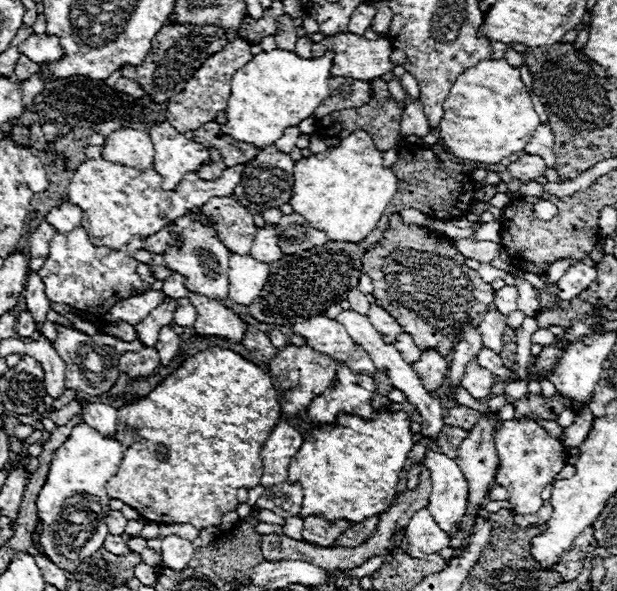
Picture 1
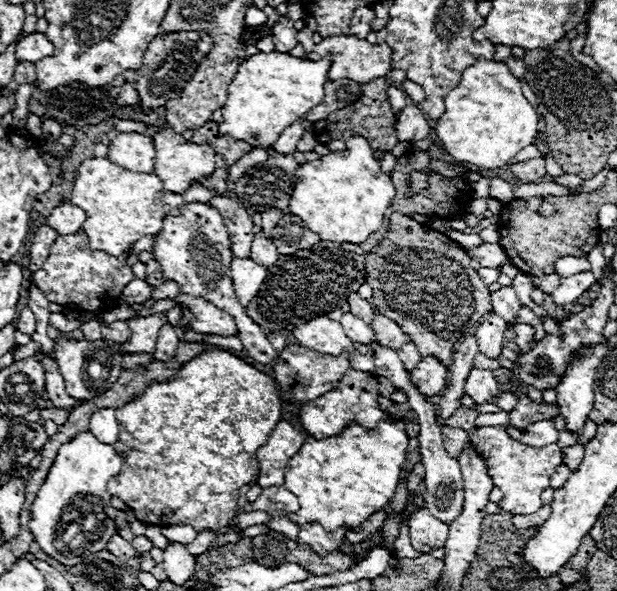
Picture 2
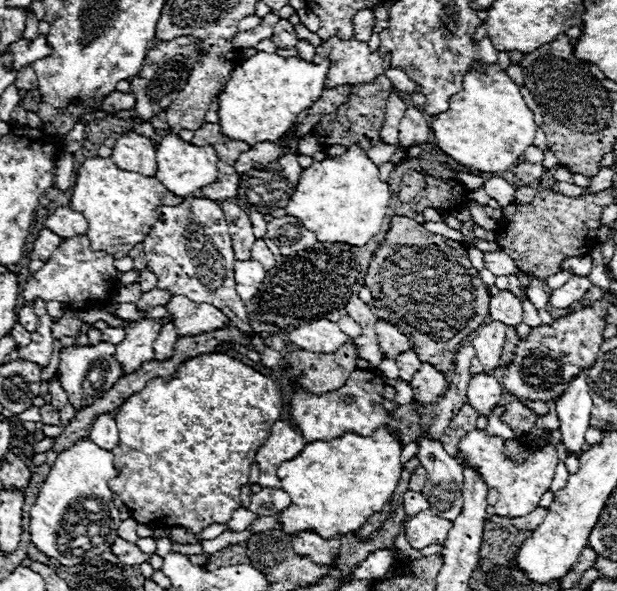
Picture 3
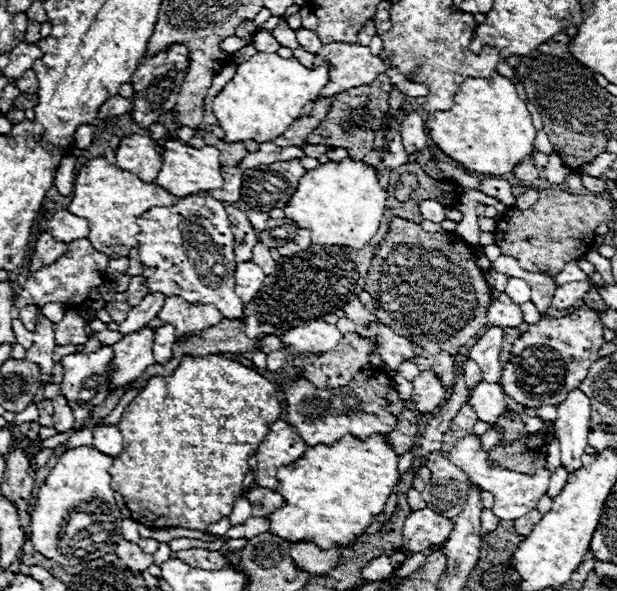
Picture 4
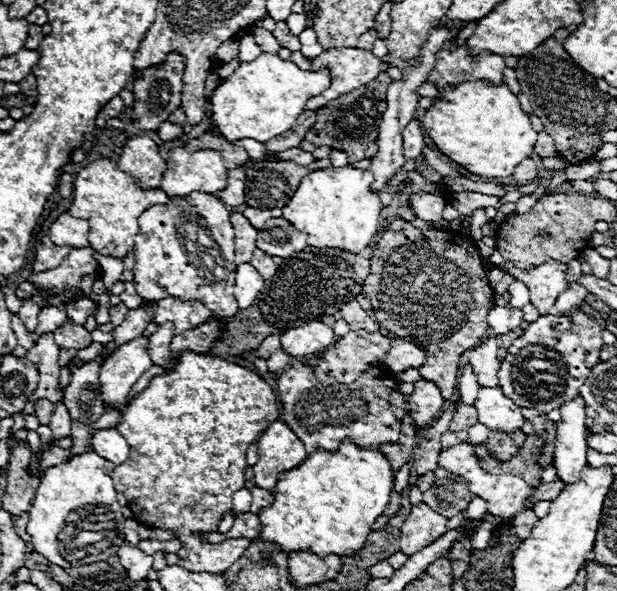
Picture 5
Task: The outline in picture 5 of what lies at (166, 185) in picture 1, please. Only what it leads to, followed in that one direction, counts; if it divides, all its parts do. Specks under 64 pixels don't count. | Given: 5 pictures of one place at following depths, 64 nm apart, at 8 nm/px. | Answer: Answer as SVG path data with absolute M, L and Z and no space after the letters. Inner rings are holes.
M172 146L168 150L168 160L166 160L166 172L162 176L162 190L168 196L186 196L190 192L222 192L226 188L226 168L222 154L216 150L200 150L200 152L186 152L182 146Z

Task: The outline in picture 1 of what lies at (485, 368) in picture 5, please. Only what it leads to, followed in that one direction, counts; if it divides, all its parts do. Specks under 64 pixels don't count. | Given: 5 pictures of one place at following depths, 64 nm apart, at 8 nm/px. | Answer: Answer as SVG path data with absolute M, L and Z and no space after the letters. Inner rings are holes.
M496 308L488 310L484 314L484 320L480 322L482 332L482 344L494 352L502 350L502 332L506 330L506 316L500 314Z

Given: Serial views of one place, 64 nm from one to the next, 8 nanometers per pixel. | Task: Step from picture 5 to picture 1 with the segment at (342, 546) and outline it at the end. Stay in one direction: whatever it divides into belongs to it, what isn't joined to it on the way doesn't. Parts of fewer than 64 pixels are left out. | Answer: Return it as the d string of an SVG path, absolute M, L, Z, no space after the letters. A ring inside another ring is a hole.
M380 408L374 420L362 420L354 414L338 414L338 422L334 426L316 426L304 434L304 444L298 450L298 456L290 462L290 482L300 482L304 490L300 516L306 518L310 514L322 514L328 520L346 518L350 522L362 522L368 516L386 512L394 498L398 476L404 470L404 462L408 452L414 446L414 434L410 430L410 416L406 412L394 412L390 408Z

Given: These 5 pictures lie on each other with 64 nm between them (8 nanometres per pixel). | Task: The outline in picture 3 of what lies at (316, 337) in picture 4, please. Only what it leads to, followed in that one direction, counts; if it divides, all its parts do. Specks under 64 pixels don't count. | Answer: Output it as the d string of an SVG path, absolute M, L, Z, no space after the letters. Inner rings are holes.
M326 318L312 320L310 324L294 328L292 332L288 332L288 338L298 348L322 354L336 352L348 340L348 336L340 330L338 322L330 322Z

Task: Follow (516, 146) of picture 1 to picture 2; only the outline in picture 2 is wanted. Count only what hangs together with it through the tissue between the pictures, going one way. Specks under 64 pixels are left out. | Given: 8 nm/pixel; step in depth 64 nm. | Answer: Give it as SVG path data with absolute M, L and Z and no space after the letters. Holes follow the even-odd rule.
M478 60L474 66L466 68L460 76L460 84L446 96L446 112L436 120L436 136L442 148L458 162L470 162L480 168L502 168L506 166L522 148L530 146L538 132L538 114L534 106L524 98L520 80L508 70L504 62Z

